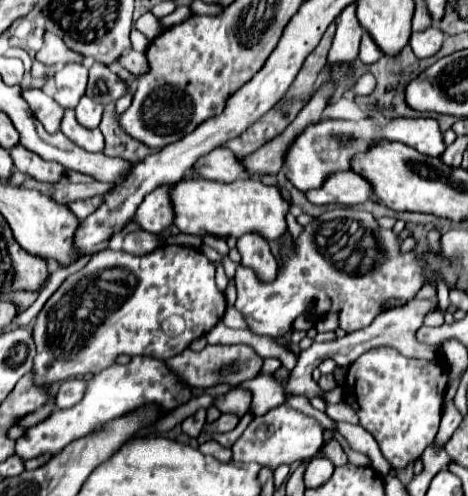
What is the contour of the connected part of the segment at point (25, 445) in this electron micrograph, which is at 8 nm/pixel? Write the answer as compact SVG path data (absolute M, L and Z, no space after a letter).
M134 357L128 365L112 365L102 373L88 379L86 395L80 403L70 409L56 409L42 423L26 429L26 433L16 439L16 455L22 459L32 459L42 453L60 453L70 441L84 437L94 427L112 421L112 417L120 417L122 413L132 411L142 403L160 403L164 409L174 409L180 403L190 399L190 389L180 385L180 379L170 373L164 361L154 357Z

